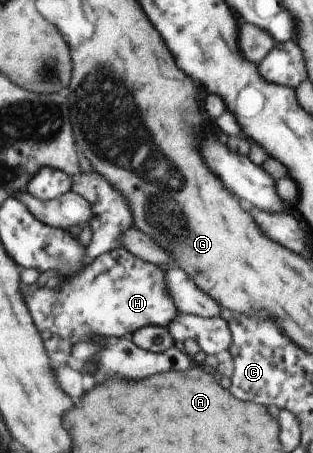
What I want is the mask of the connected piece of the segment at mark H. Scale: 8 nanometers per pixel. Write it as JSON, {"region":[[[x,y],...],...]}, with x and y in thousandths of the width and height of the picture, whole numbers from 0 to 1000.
{"region":[[[393,545],[313,565],[211,618],[163,618],[73,656],[169,801],[208,801],[240,757],[297,746],[403,746],[476,717],[527,724],[572,693],[524,638],[524,592],[428,567]]]}

